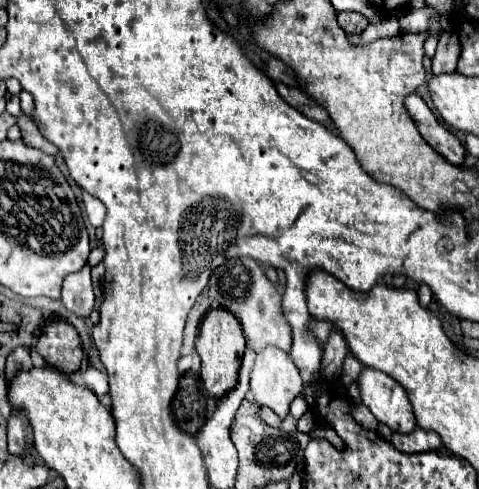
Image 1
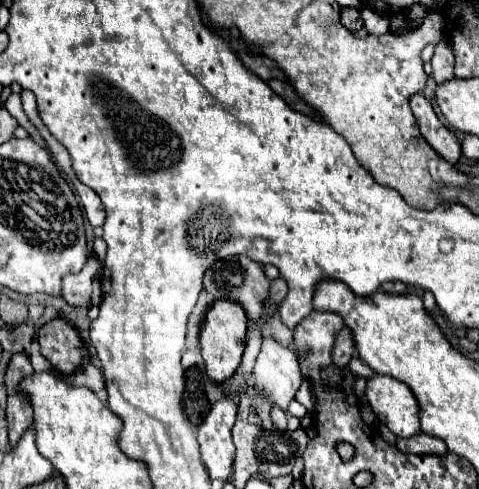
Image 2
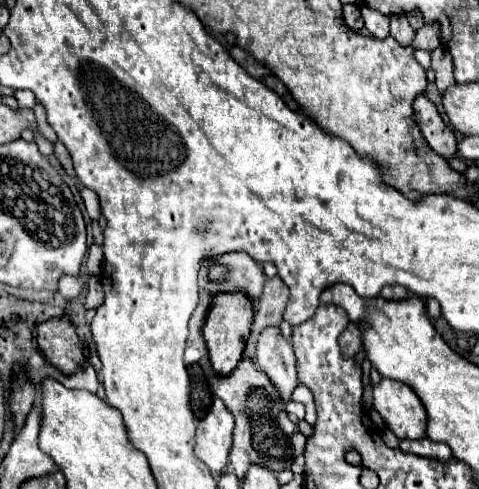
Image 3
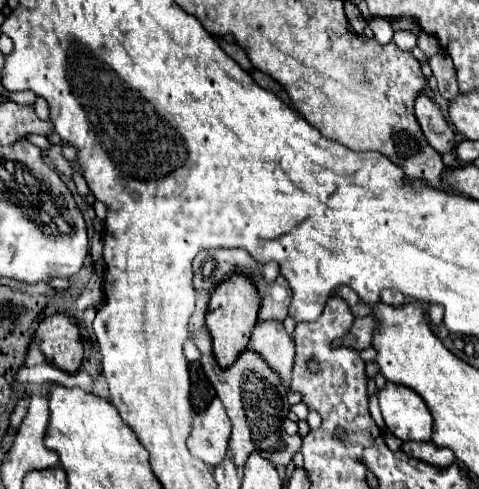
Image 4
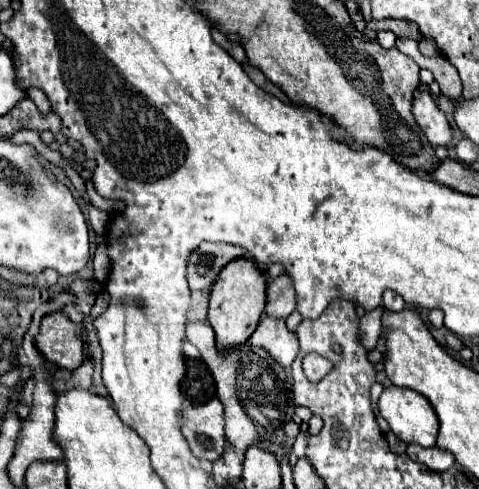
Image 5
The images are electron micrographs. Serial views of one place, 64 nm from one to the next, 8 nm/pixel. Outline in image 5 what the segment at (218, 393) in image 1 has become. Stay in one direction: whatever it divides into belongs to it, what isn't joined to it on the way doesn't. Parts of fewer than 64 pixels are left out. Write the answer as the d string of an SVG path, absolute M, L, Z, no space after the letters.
M234 260L232 264L228 264L228 268L224 268L224 272L220 272L210 294L208 322L216 334L216 346L222 354L244 344L256 330L262 310L266 306L264 290L264 274L250 260Z

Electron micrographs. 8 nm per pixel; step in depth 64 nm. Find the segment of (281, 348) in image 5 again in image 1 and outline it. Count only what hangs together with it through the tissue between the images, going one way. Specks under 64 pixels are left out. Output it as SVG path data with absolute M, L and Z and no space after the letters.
M268 346L256 356L250 372L250 392L260 406L272 408L280 420L286 420L290 414L290 404L300 390L300 374L284 350Z

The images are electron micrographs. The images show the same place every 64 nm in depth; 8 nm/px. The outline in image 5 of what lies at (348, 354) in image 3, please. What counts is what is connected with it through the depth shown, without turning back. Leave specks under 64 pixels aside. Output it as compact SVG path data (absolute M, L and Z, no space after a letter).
M384 308L370 310L370 312L366 312L366 314L360 318L358 338L360 338L360 344L362 344L366 350L376 348L376 342L380 340L380 330L382 330L380 316L382 316L382 310L384 310Z

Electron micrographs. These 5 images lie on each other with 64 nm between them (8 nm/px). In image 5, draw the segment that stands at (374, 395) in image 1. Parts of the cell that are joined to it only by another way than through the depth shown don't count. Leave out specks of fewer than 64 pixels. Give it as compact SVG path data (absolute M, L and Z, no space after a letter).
M388 386L380 396L380 414L388 422L390 430L406 444L434 446L436 444L436 412L428 400L414 390Z

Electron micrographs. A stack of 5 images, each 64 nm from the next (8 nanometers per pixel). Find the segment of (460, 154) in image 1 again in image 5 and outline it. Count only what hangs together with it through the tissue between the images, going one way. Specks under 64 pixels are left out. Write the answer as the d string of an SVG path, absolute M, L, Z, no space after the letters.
M428 92L416 94L412 114L414 114L418 126L422 128L422 132L426 134L428 142L434 148L450 144L452 128L450 128L446 116L442 114L442 110L438 108L438 104L432 100L432 96Z

